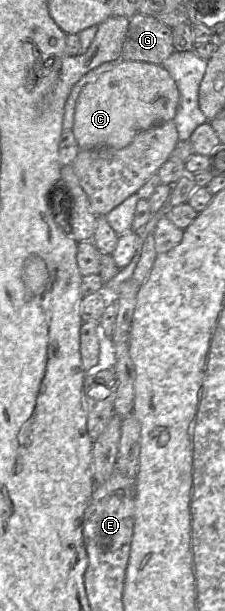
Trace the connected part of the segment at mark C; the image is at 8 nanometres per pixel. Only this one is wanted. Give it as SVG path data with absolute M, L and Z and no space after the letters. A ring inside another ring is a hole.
M123 59L115 61L117 63L111 70L102 73L95 81L82 88L76 101L72 132L80 150L99 147L123 149L139 132L173 120L175 117L179 92L174 80L161 65Z

